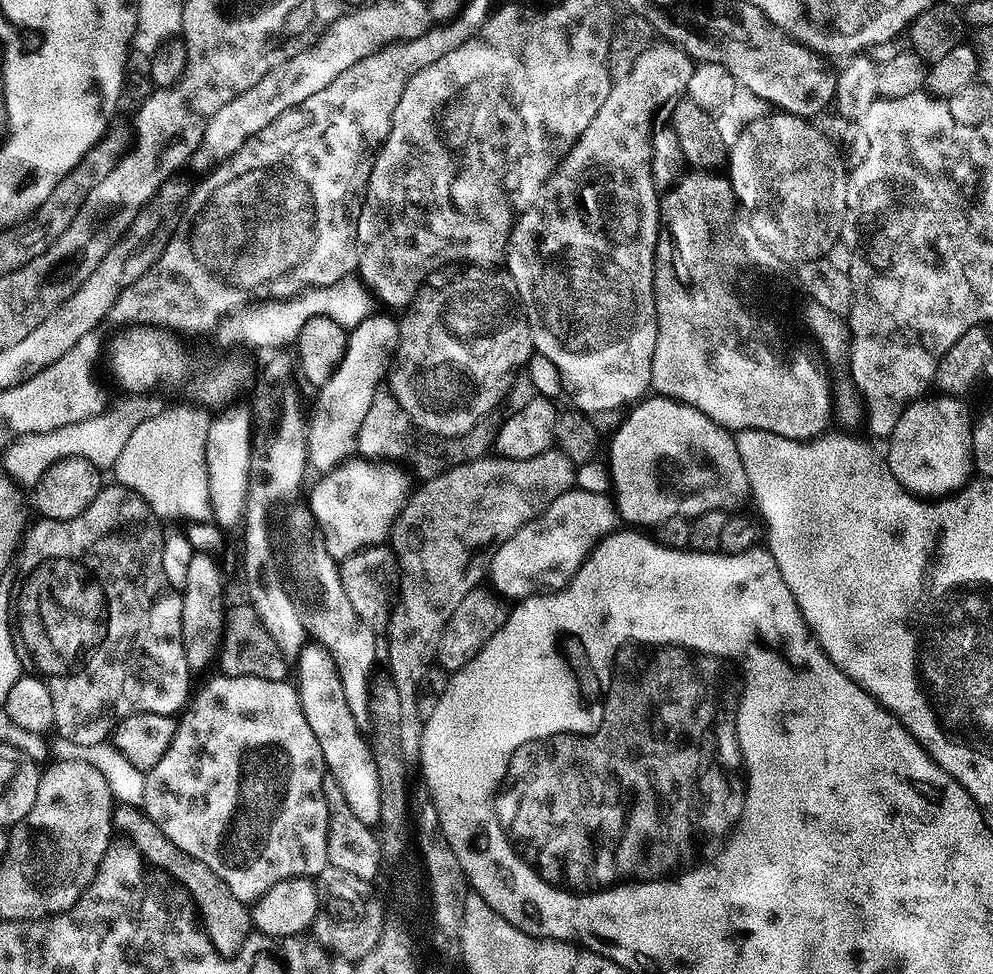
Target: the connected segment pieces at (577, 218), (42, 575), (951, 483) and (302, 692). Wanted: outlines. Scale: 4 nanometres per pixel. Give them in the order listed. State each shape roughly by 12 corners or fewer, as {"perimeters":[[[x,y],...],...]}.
{"perimeters":[[[653,46],[519,213],[506,271],[581,414],[652,388]],[[123,482],[37,519],[12,641],[54,728],[189,703],[165,529]],[[965,401],[908,405],[886,440],[892,476],[921,498],[974,472]],[[304,645],[294,683],[327,775],[362,822],[384,799],[334,660]]]}

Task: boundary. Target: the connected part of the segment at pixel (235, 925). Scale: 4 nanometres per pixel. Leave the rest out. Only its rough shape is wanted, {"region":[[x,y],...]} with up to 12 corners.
{"region":[[120,804],[129,832],[149,865],[191,892],[213,944],[239,946],[249,905],[206,862],[178,850],[139,807]]}

